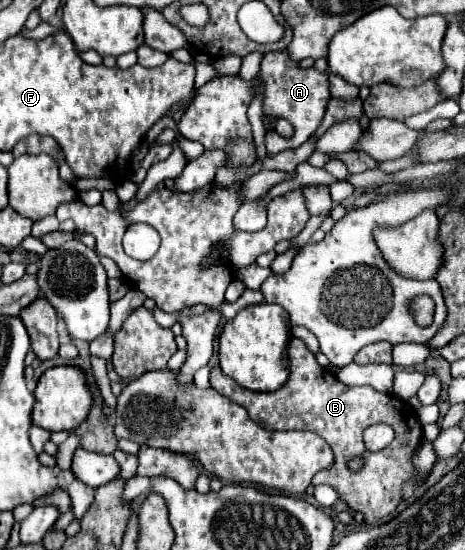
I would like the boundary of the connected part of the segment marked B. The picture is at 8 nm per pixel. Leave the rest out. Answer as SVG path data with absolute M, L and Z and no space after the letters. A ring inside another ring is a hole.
M292 338L288 344L288 364L290 364L290 376L286 384L274 392L246 390L238 386L232 378L224 376L218 366L214 366L210 372L210 384L214 390L224 394L232 402L242 404L248 416L266 428L310 430L320 438L324 438L334 452L334 464L326 468L326 472L318 472L312 484L332 486L338 492L338 498L350 510L364 514L364 522L368 526L378 526L382 518L386 518L396 510L396 506L400 504L400 488L414 474L412 456L422 436L422 428L414 406L392 394L382 394L372 386L346 386L338 382L330 370L324 370L316 362L314 354L310 354L304 342L298 338ZM380 422L392 426L396 438L388 448L380 452L370 452L362 442L362 432L368 426ZM354 456L362 458L362 468L356 472L348 468L348 460Z

